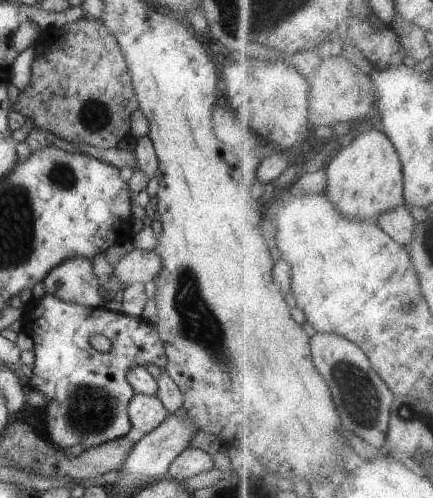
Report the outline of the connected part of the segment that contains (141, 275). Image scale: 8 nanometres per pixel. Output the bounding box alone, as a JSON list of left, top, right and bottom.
[113,249,163,286]

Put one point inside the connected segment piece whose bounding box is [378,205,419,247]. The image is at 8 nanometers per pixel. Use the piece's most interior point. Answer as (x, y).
(400, 223)

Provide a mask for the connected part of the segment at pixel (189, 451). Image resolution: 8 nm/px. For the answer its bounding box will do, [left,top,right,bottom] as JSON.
[167,445,214,482]

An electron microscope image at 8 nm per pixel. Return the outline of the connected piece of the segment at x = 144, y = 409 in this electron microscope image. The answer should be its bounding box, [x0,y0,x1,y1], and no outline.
[127,393,169,443]

